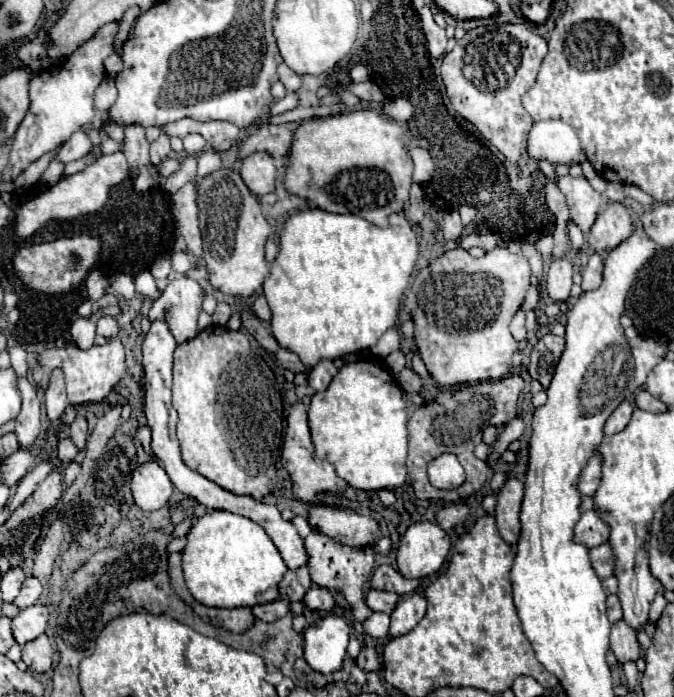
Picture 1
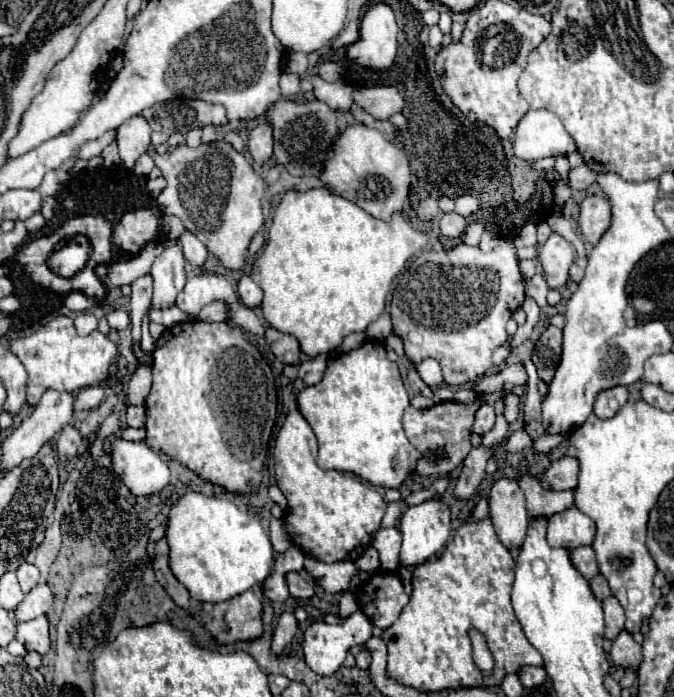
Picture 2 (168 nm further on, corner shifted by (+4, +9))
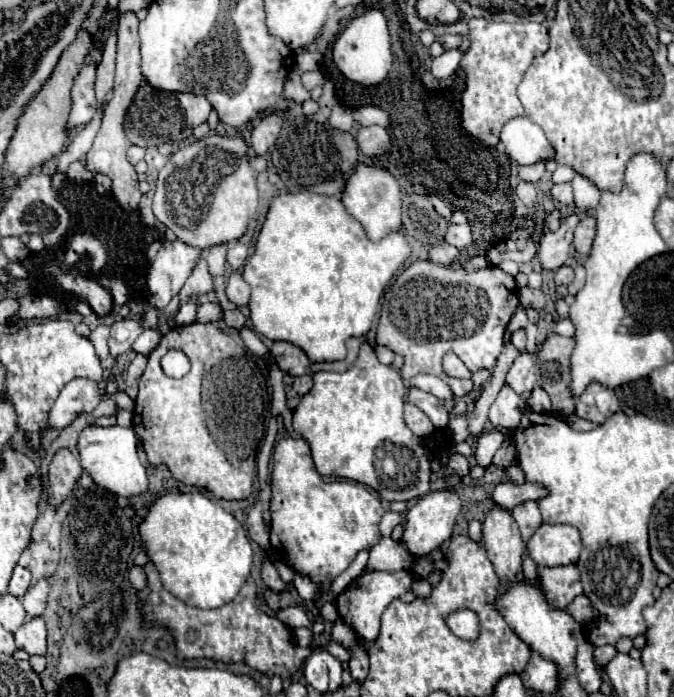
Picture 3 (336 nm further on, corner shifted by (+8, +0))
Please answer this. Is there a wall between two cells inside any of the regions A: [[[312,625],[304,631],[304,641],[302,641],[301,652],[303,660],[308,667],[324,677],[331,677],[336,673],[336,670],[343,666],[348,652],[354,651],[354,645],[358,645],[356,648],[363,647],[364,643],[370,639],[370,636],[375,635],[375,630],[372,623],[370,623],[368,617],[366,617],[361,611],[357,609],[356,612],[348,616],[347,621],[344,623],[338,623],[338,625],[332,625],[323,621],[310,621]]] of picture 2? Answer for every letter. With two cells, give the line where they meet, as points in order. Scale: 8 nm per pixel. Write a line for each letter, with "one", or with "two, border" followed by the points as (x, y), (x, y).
A: one

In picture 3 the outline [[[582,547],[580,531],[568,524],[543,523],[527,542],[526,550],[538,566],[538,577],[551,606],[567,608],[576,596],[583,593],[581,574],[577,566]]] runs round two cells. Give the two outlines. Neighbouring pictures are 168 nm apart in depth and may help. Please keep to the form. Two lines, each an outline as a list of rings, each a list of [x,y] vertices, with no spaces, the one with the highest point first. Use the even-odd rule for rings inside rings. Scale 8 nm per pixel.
[[[543,523],[527,542],[526,550],[543,568],[578,563],[582,547],[582,537],[575,526]]]
[[[577,563],[538,567],[538,573],[544,595],[551,606],[567,608],[576,596],[583,593],[581,574]]]

